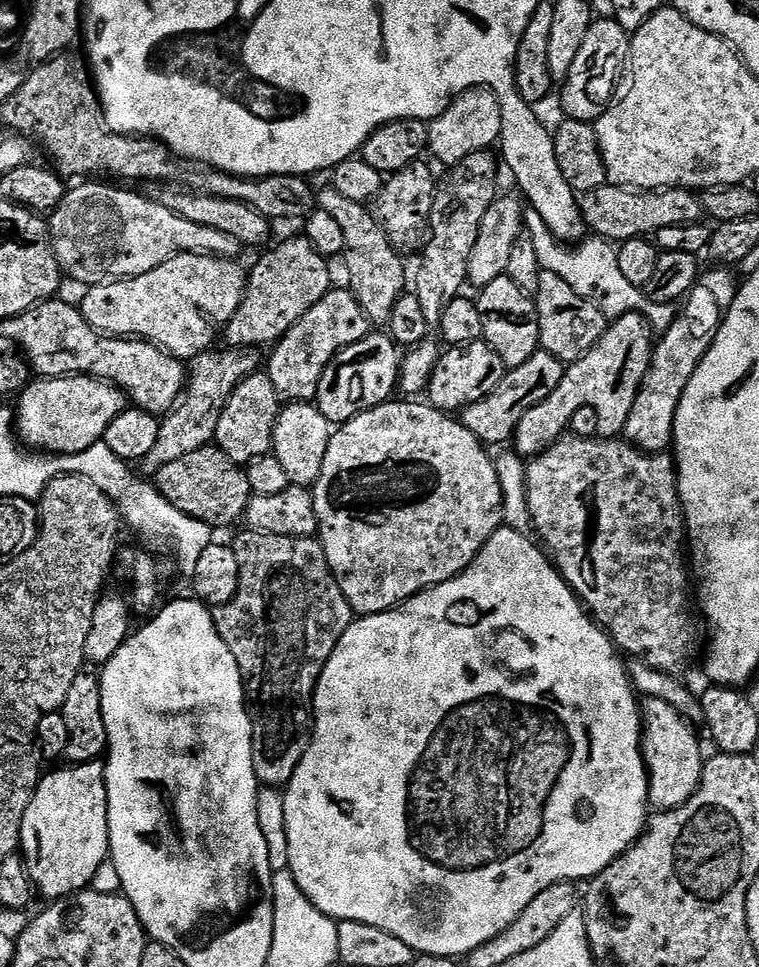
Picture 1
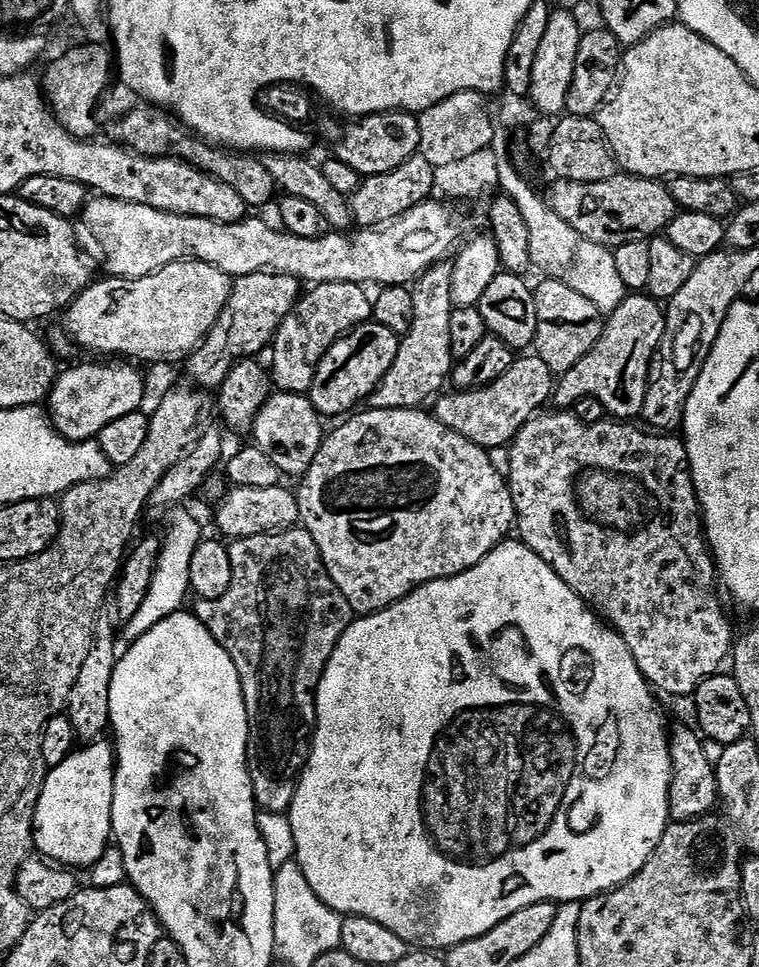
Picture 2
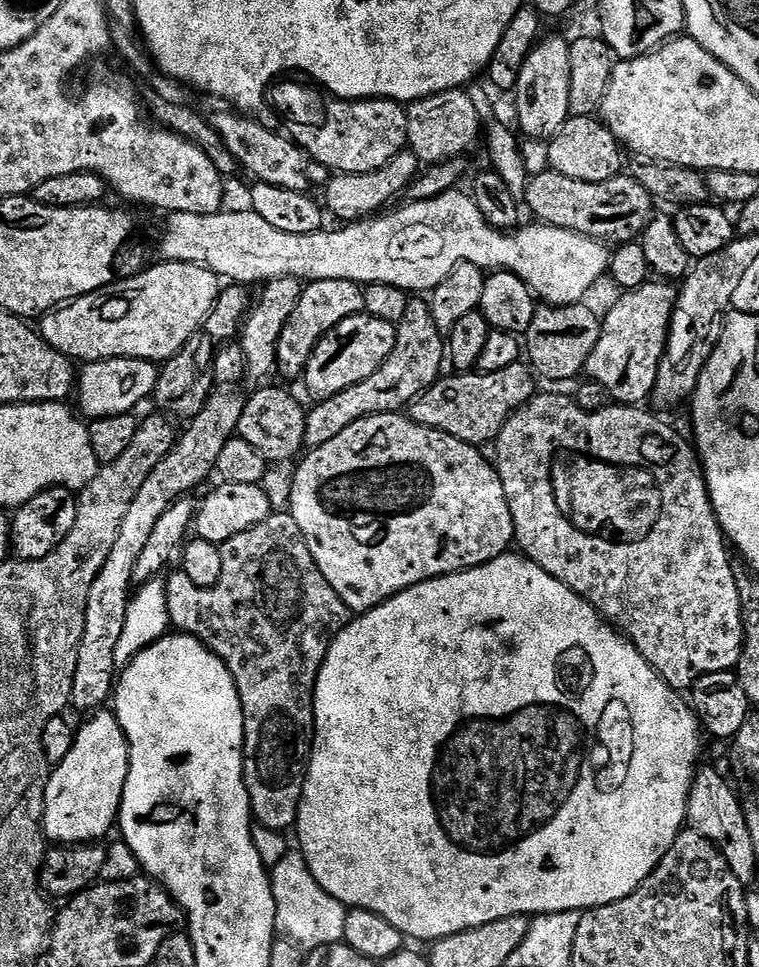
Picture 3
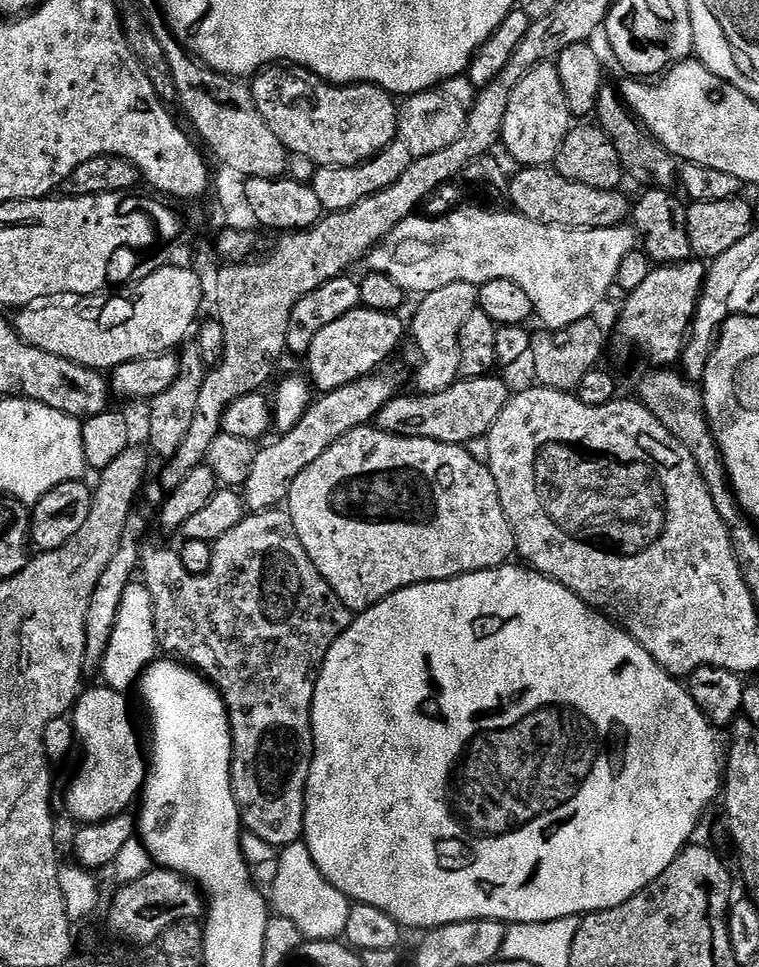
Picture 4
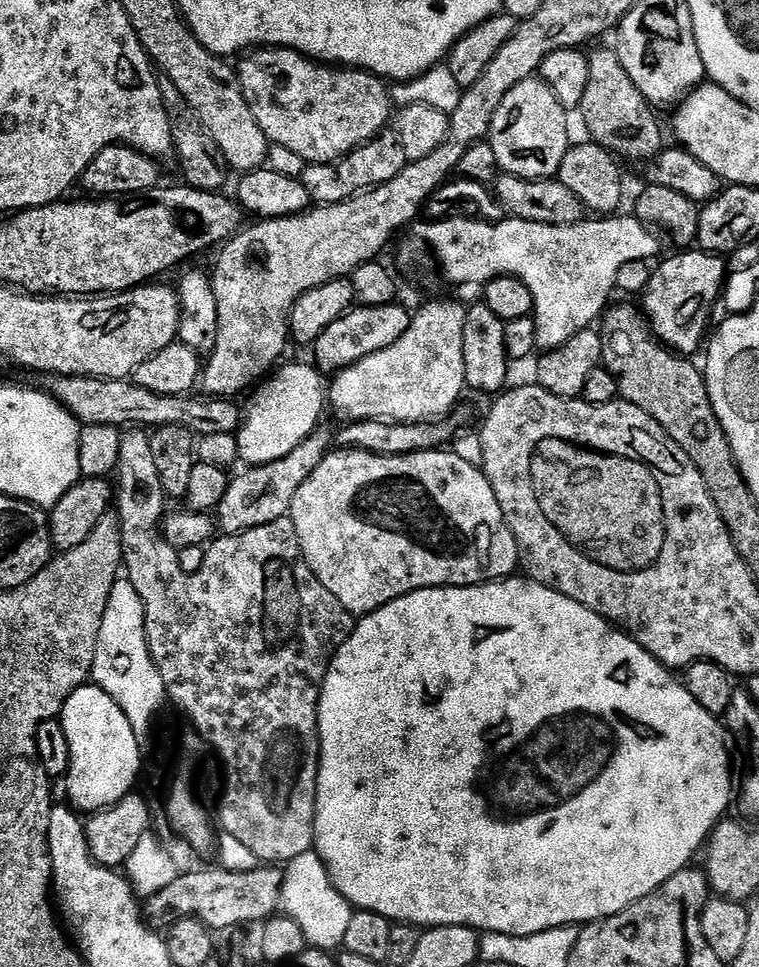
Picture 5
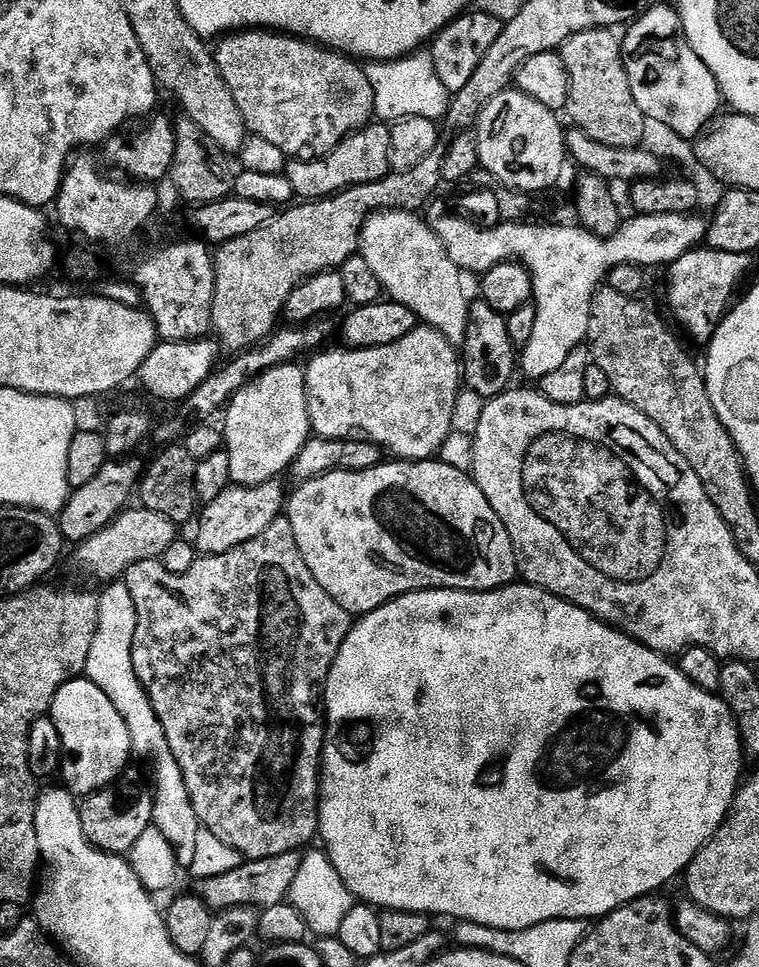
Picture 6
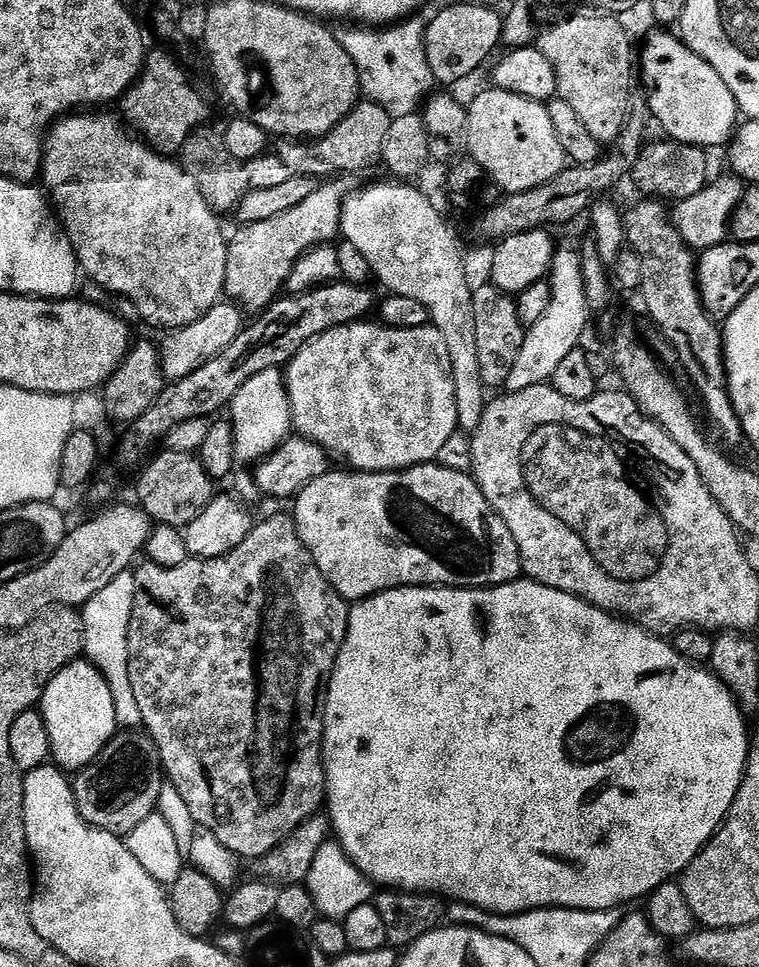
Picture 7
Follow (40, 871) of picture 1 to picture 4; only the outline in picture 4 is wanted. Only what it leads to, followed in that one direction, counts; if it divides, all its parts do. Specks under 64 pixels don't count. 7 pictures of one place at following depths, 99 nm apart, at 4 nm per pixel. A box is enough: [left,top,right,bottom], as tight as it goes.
[64,687,146,825]

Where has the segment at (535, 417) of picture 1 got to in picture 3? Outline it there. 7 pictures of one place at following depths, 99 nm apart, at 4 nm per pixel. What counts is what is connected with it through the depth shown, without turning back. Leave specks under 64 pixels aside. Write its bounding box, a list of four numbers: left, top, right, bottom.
[584,282,678,406]

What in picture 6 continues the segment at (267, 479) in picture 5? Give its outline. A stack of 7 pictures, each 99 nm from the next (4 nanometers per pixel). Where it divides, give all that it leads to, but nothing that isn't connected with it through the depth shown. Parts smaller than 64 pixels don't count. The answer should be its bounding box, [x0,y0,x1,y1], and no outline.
[194,479,286,554]

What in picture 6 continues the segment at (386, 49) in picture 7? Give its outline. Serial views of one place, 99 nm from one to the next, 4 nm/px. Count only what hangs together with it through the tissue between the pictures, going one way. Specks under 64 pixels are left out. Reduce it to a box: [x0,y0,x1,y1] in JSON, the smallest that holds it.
[364,50,453,122]

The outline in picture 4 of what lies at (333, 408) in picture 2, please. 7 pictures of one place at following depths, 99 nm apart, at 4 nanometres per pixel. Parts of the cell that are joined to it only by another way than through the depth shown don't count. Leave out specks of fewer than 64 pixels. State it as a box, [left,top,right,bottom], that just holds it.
[306,307,406,393]

